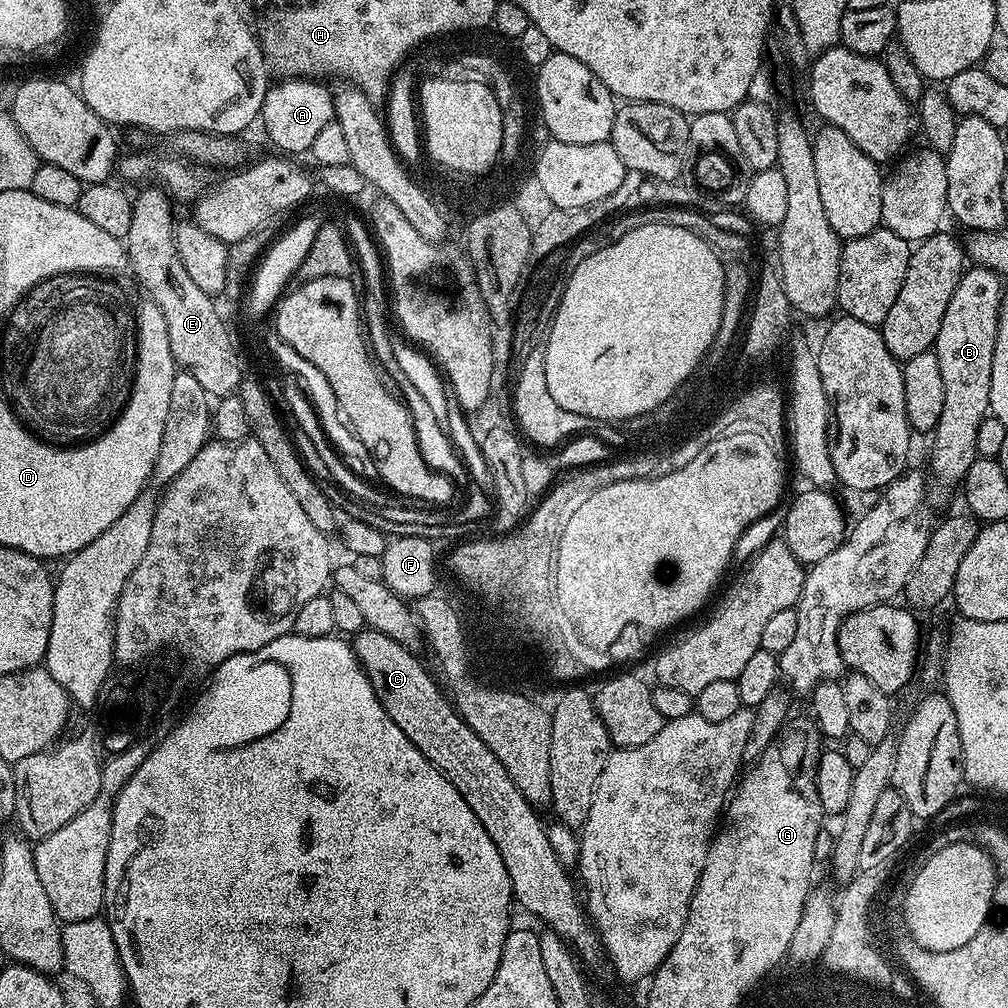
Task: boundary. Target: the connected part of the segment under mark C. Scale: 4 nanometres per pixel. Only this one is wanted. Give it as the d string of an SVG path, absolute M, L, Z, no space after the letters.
M365 630L355 633L351 641L352 650L360 659L360 666L368 676L370 686L374 686L374 694L378 702L386 710L386 714L395 724L400 727L402 734L422 750L422 754L428 759L433 768L445 776L450 783L462 794L466 806L474 810L478 822L490 834L494 846L498 846L498 854L502 854L502 866L506 866L506 874L510 874L510 886L517 905L520 904L532 916L537 916L551 931L557 932L568 947L578 953L579 959L585 965L596 964L600 960L600 944L602 948L602 936L595 932L588 923L586 908L583 903L576 901L576 888L572 885L569 869L562 862L558 862L554 846L548 841L548 830L545 821L536 817L537 809L525 800L523 794L514 786L514 778L506 774L506 766L494 758L490 746L474 734L474 730L456 712L456 705L446 695L445 689L438 683L437 677L424 669L424 664L412 653L411 647L394 642L386 634L375 630Z

